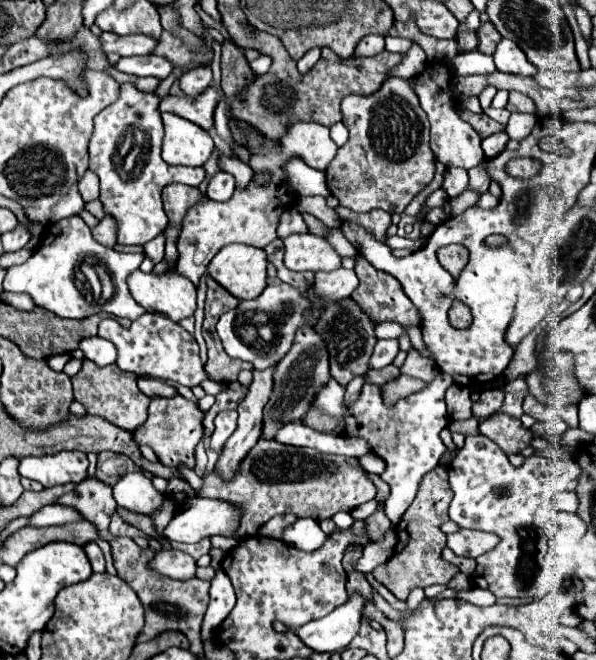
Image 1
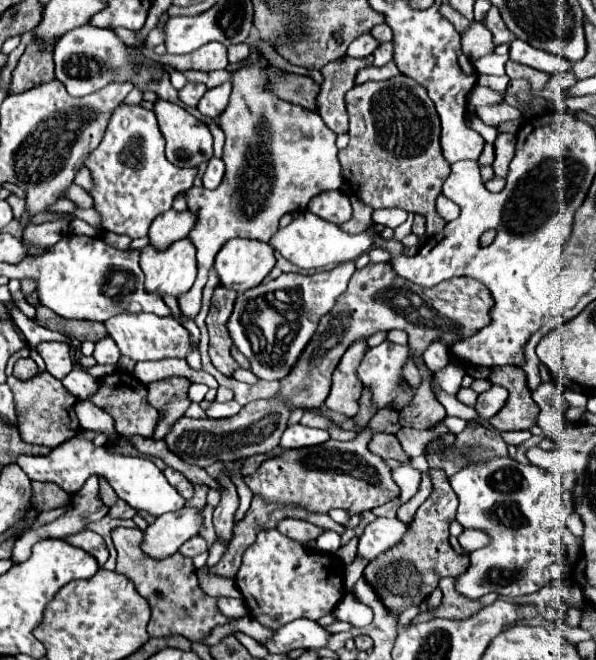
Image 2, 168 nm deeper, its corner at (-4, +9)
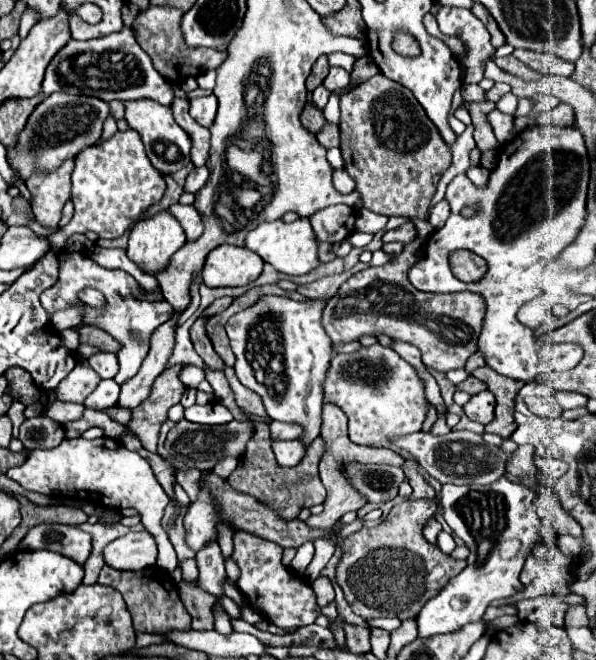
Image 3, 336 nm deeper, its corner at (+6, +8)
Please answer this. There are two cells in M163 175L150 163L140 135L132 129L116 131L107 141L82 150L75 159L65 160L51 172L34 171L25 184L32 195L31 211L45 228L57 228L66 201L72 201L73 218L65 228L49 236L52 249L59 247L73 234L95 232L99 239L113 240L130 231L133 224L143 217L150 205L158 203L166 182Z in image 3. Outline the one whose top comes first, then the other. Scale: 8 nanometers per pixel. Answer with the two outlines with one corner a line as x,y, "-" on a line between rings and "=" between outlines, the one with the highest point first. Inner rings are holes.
132,129
116,131
107,141
101,140
95,146
82,150
75,157
71,175
71,194
74,208
73,218
65,228
49,236
52,249
57,248
55,238
61,240
59,247
73,234
95,232
99,239
113,240
130,231
133,224
143,217
150,205
158,203
166,182
163,175
150,163
140,135
=
75,159
65,160
51,172
34,171
25,184
32,195
31,211
45,228
57,228
71,194

